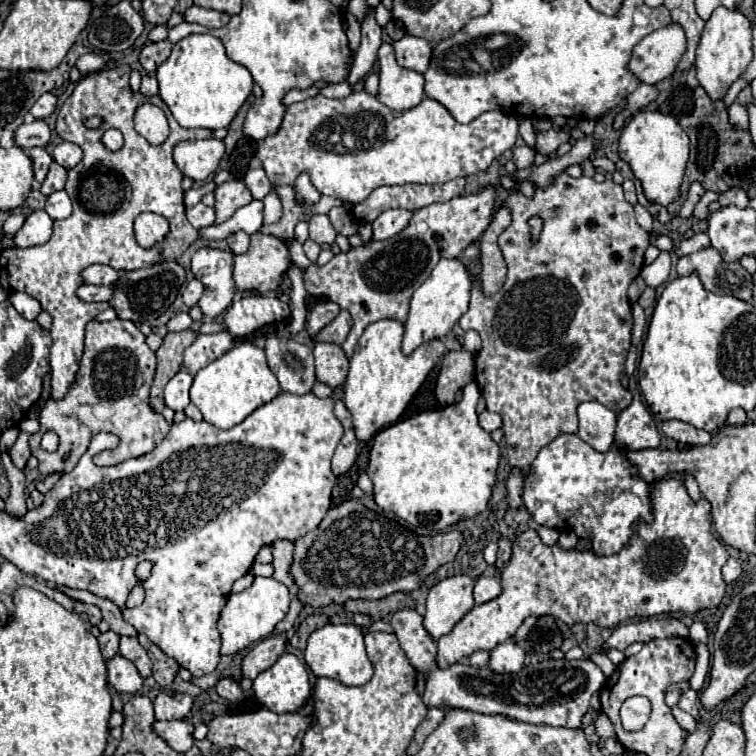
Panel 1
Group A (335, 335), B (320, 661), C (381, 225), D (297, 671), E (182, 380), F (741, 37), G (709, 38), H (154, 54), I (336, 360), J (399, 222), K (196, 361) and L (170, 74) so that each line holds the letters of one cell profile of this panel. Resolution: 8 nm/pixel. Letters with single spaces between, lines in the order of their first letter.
A
B
C J
D
E
F G
H
I
K
L

